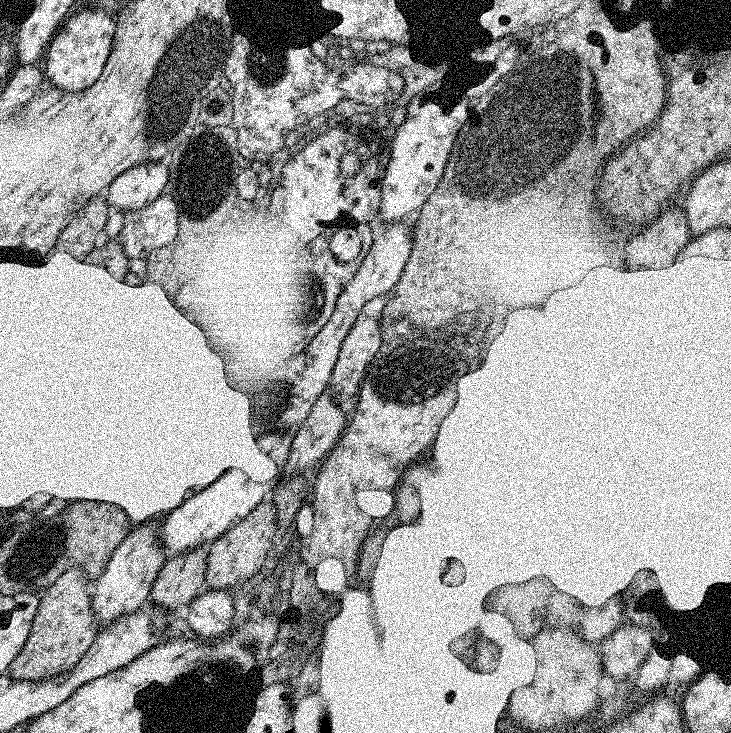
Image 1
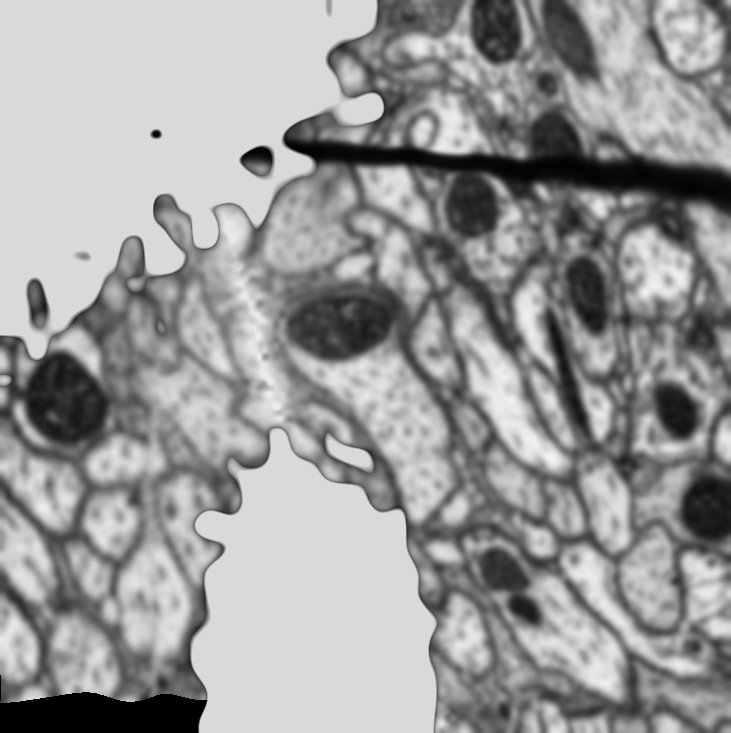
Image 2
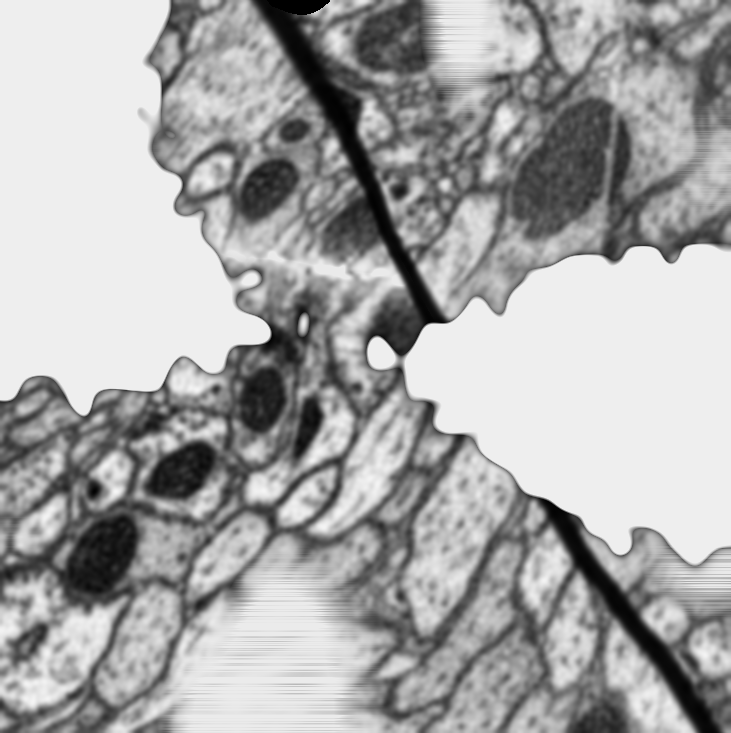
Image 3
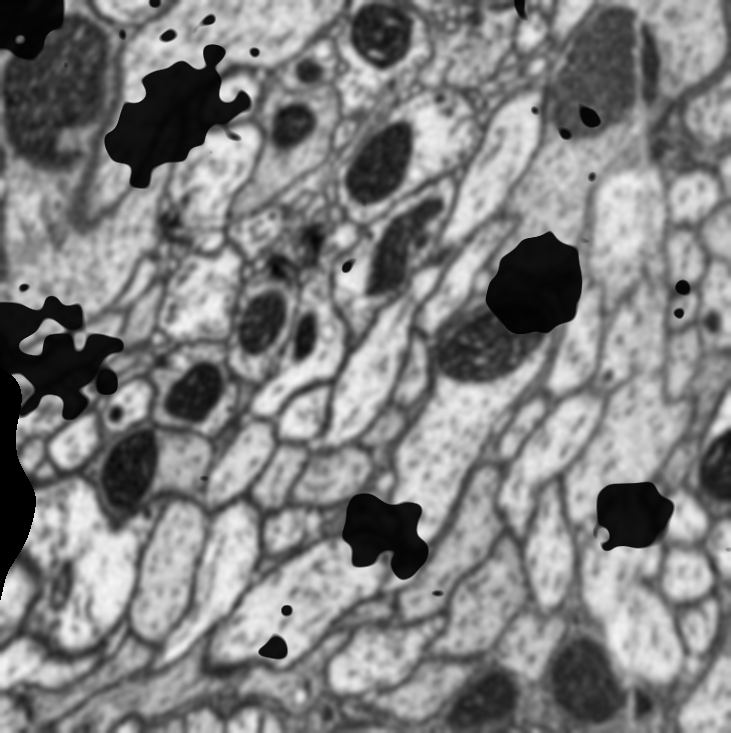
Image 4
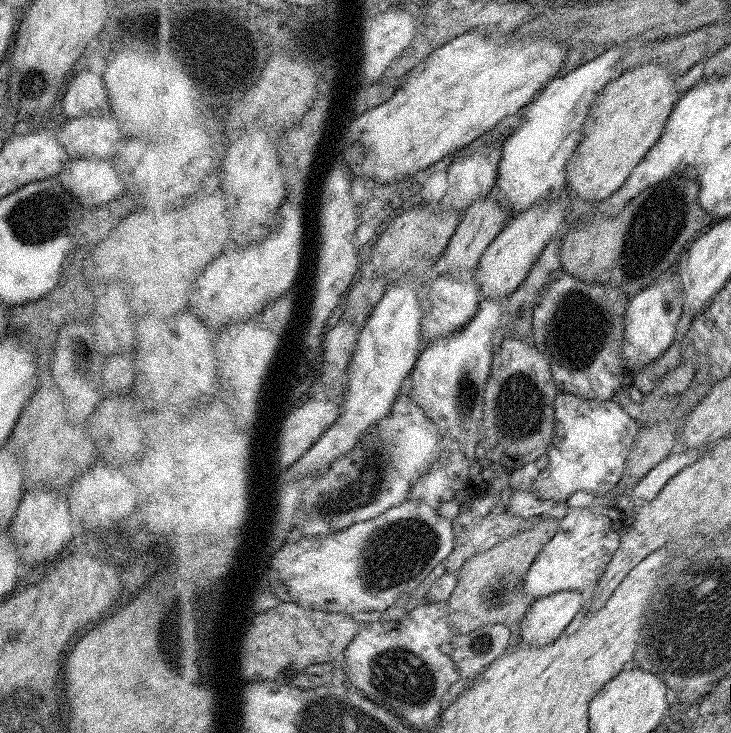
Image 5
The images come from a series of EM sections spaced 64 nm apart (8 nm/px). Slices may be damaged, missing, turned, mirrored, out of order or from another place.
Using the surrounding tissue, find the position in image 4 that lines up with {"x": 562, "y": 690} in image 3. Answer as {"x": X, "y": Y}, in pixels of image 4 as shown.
{"x": 540, "y": 624}

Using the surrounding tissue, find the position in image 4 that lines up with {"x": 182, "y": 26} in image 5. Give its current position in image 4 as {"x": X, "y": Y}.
{"x": 616, "y": 705}

